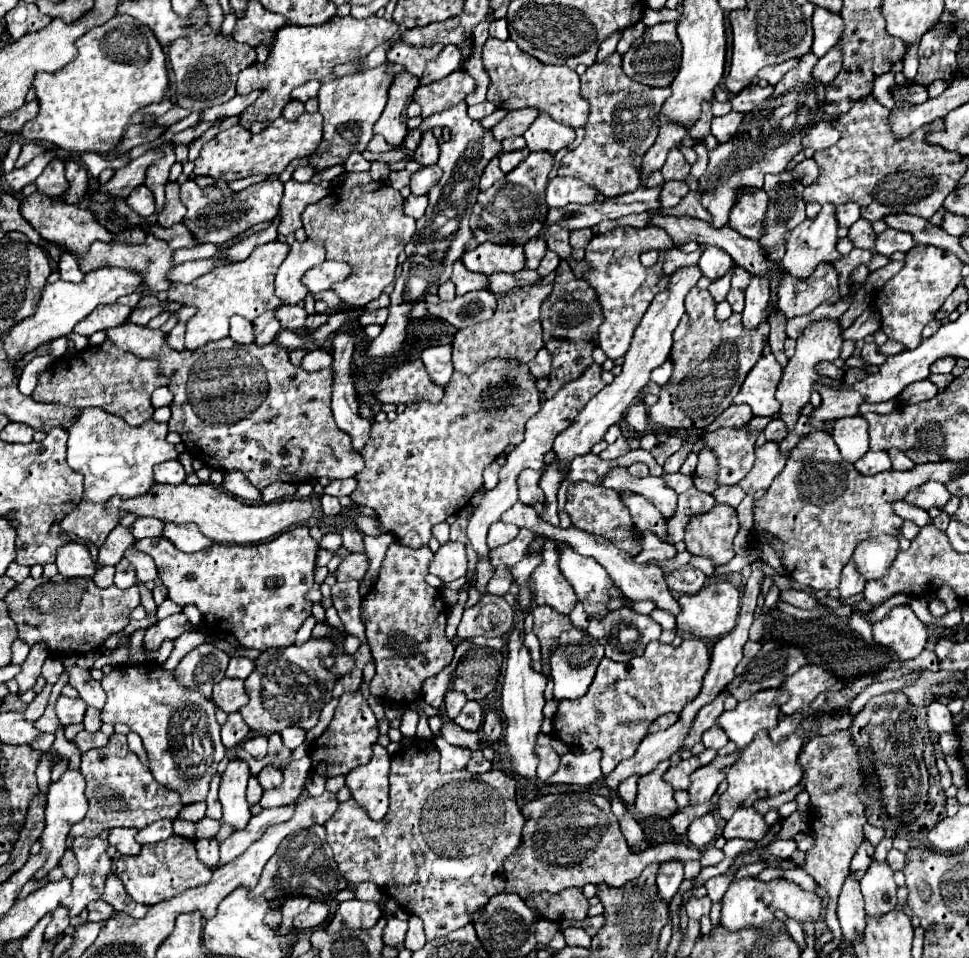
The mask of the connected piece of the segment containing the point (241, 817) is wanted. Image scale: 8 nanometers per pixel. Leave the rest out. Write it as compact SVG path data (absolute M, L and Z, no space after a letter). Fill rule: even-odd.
M234 758L220 782L220 802L224 808L222 824L232 826L234 830L244 830L250 820L250 804L246 802L246 786L248 786L250 770L248 764L240 758Z

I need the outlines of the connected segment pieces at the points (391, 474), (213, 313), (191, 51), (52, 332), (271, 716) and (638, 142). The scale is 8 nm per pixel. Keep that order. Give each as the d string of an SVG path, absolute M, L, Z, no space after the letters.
M486 360L476 372L464 376L454 372L450 384L444 388L444 398L438 404L412 402L398 414L396 420L372 424L372 440L366 444L362 456L366 466L358 478L358 488L350 494L352 502L368 506L376 512L380 530L394 534L400 544L420 548L432 538L432 526L458 514L470 498L482 488L484 468L504 452L506 446L524 440L524 424L540 410L540 394L536 376L528 364L520 360Z
M268 242L258 246L246 260L214 268L212 272L200 276L192 284L172 284L168 290L168 300L176 300L182 306L194 306L196 314L186 322L186 350L196 350L208 342L216 342L228 336L228 320L240 314L246 320L254 320L266 310L276 310L282 302L274 294L274 276L280 264L286 260L290 246L284 242Z
M210 26L202 28L200 32L192 32L180 40L174 40L170 44L168 56L176 80L176 102L180 108L196 112L224 104L234 98L238 74L256 62L256 52L252 48L244 48L244 44L234 42L222 32L214 32Z
M98 268L92 270L84 276L82 282L72 284L66 280L58 280L54 284L46 284L44 290L40 292L40 300L36 306L36 312L28 318L24 318L22 322L14 324L4 336L4 350L8 354L8 364L14 366L18 362L18 358L26 352L36 350L42 344L48 344L60 336L68 336L74 326L84 320L96 306L100 304L114 304L120 296L132 294L136 290L136 286L142 282L142 276L136 272L128 272L122 268Z
M310 638L302 646L288 646L288 648L270 648L260 654L256 660L256 670L246 678L246 692L250 702L240 708L244 722L268 736L272 732L282 732L288 726L300 726L310 730L316 726L322 708L332 700L332 688L336 676L320 666L320 656L328 656L332 644L328 640Z
M616 52L606 62L592 64L580 76L580 84L582 96L590 102L586 134L582 144L562 158L558 176L580 178L606 198L636 190L640 184L636 158L642 158L658 136L658 112L670 96L670 88L650 88L630 80L622 72L622 56Z

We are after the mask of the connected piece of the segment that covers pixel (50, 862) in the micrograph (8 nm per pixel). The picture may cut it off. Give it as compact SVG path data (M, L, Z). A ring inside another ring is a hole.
M66 770L62 774L62 778L50 786L48 790L48 800L46 800L46 826L44 826L44 832L40 836L40 844L42 844L42 850L44 856L46 856L46 862L44 862L44 868L40 868L40 872L36 872L36 876L32 878L32 882L40 882L54 866L58 866L58 860L62 858L64 850L66 850L66 836L68 836L68 830L74 822L80 822L84 816L86 816L86 810L88 810L88 802L86 802L86 796L84 796L84 778L80 772L72 772L72 770Z

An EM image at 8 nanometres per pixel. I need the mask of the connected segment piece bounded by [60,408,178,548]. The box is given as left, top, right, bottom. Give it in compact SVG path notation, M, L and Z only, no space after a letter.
M102 408L80 410L80 414L76 416L76 422L72 426L68 426L66 432L68 432L68 466L84 476L84 496L82 496L82 502L60 522L60 526L66 532L72 532L78 538L88 540L100 548L104 544L104 540L108 538L108 534L112 532L112 528L116 528L120 524L120 518L128 514L124 510L108 510L106 502L112 496L120 496L122 500L128 500L128 498L136 498L136 496L142 496L144 492L148 492L148 488L152 488L152 484L156 484L154 474L152 474L154 466L160 462L166 462L166 460L176 460L178 452L176 452L174 444L166 442L166 434L168 434L166 422L148 420L142 426L134 428L134 426L126 424L122 418L110 414Z

